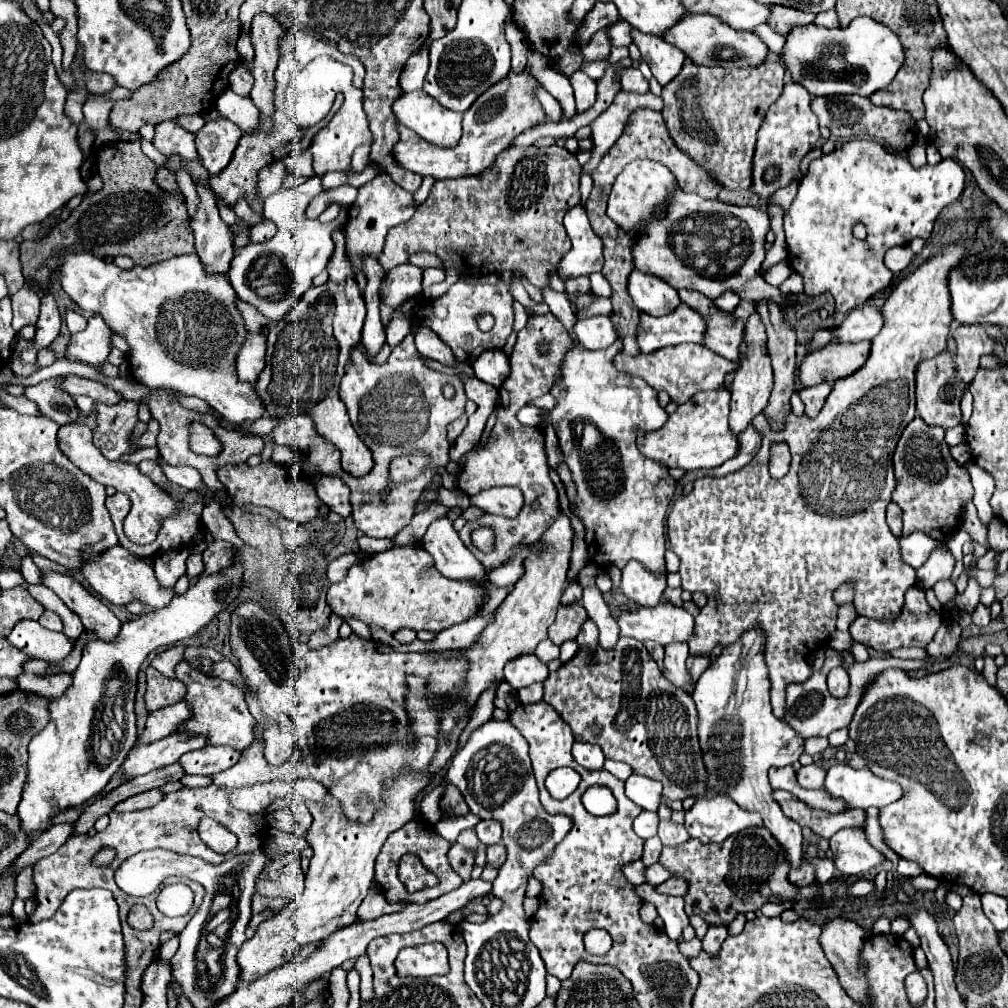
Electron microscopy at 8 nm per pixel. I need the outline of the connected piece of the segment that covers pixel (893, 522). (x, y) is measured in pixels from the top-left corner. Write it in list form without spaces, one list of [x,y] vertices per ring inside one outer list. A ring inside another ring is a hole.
[[[890,502],[886,514],[888,514],[888,526],[890,526],[892,534],[900,536],[902,534],[902,508],[898,504]]]

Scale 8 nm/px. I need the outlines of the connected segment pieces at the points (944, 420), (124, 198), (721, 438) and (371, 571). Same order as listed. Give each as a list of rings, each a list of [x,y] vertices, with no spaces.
[[[960,324],[954,330],[954,338],[958,344],[958,354],[954,360],[950,358],[948,352],[942,352],[936,360],[920,362],[920,368],[916,370],[916,410],[926,424],[940,426],[944,430],[960,424],[962,390],[970,384],[972,376],[978,372],[980,356],[994,352],[994,342],[986,334],[982,324]]]
[[[112,142],[104,146],[98,154],[98,172],[102,176],[102,190],[100,192],[88,192],[78,208],[72,210],[72,214],[56,224],[42,240],[32,240],[32,242],[22,242],[20,252],[22,252],[22,274],[26,278],[26,286],[36,290],[40,298],[44,298],[44,292],[52,292],[54,280],[60,274],[60,256],[64,254],[82,254],[90,252],[96,254],[98,258],[104,256],[130,256],[134,264],[140,266],[150,266],[164,262],[172,256],[182,256],[182,254],[194,254],[194,236],[192,230],[188,228],[188,212],[186,212],[186,202],[178,196],[172,196],[168,192],[160,192],[160,188],[154,186],[154,174],[156,174],[156,164],[140,150],[138,142]]]
[[[724,388],[718,390],[700,390],[688,402],[680,404],[674,414],[670,414],[668,424],[654,432],[638,432],[638,450],[644,458],[650,458],[666,468],[714,468],[724,460],[736,454],[736,436],[728,428],[730,412],[730,392]]]
[[[420,544],[402,548],[394,546],[350,566],[344,580],[332,584],[326,596],[332,614],[340,616],[344,622],[356,618],[390,634],[398,632],[400,628],[442,632],[476,616],[484,598],[486,590],[482,590],[478,584],[444,578],[434,568],[432,556],[428,556]]]

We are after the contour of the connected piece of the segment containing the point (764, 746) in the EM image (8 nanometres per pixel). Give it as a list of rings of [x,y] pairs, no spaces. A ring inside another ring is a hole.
[[[756,628],[752,632],[744,632],[736,644],[722,650],[720,658],[698,678],[692,698],[698,710],[698,734],[704,766],[708,772],[706,788],[710,796],[724,794],[730,796],[740,808],[760,812],[764,826],[770,828],[776,840],[780,840],[788,852],[792,868],[796,868],[802,860],[802,832],[794,820],[784,816],[780,804],[774,800],[774,790],[768,782],[768,770],[796,762],[802,754],[804,740],[800,740],[800,736],[796,736],[796,732],[792,732],[786,722],[772,714],[768,688],[764,632]],[[730,762],[740,764],[738,780],[728,780],[722,776],[724,764]]]

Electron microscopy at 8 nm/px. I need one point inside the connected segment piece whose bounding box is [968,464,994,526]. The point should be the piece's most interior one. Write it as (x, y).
(983, 484)

